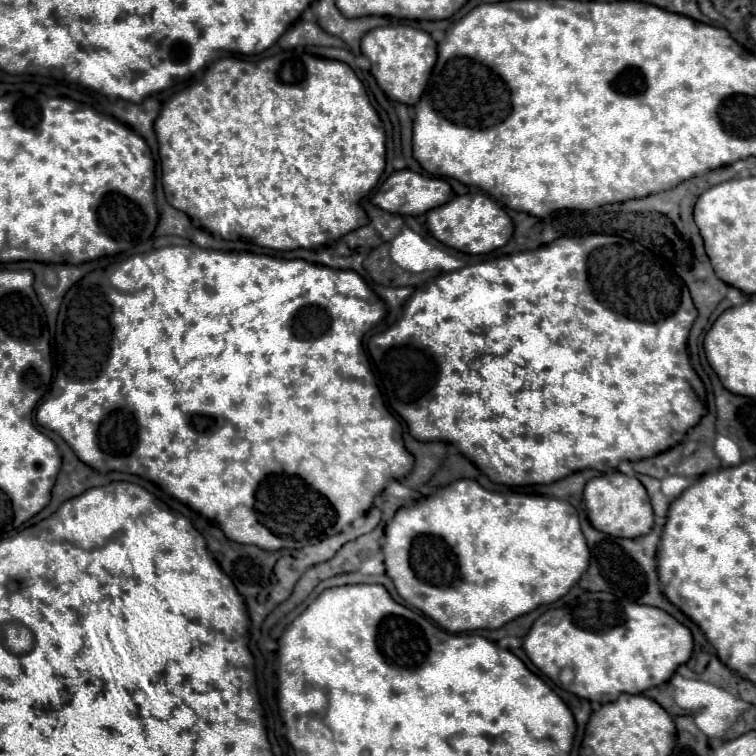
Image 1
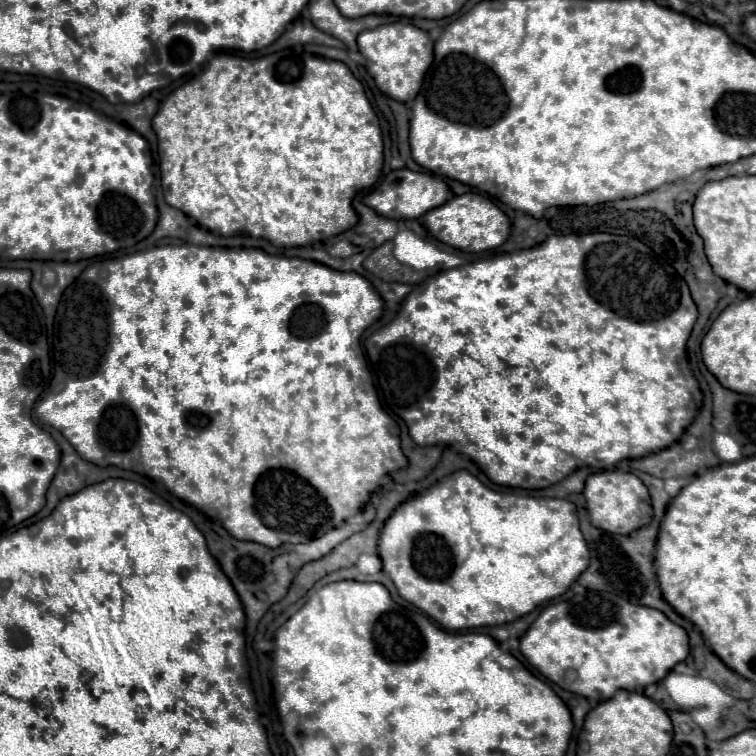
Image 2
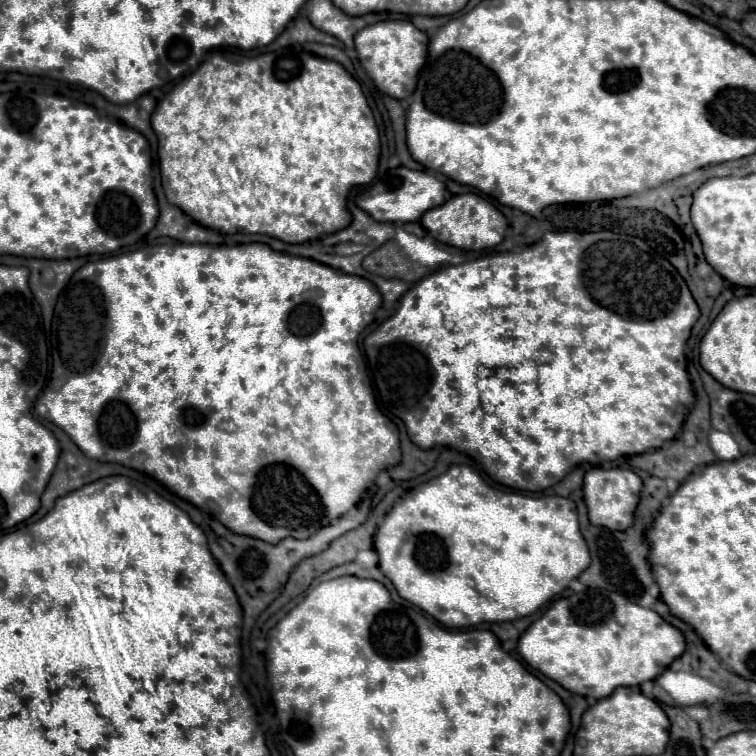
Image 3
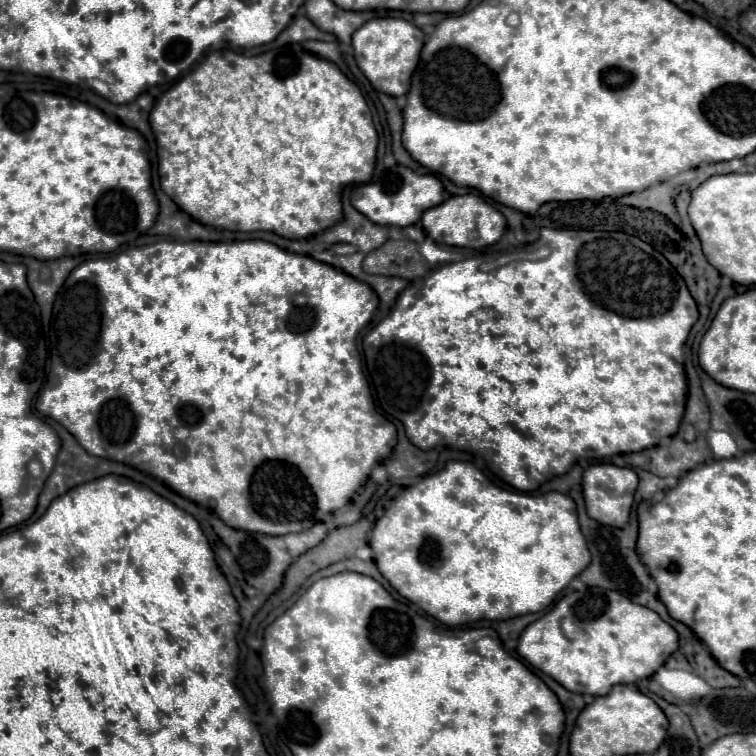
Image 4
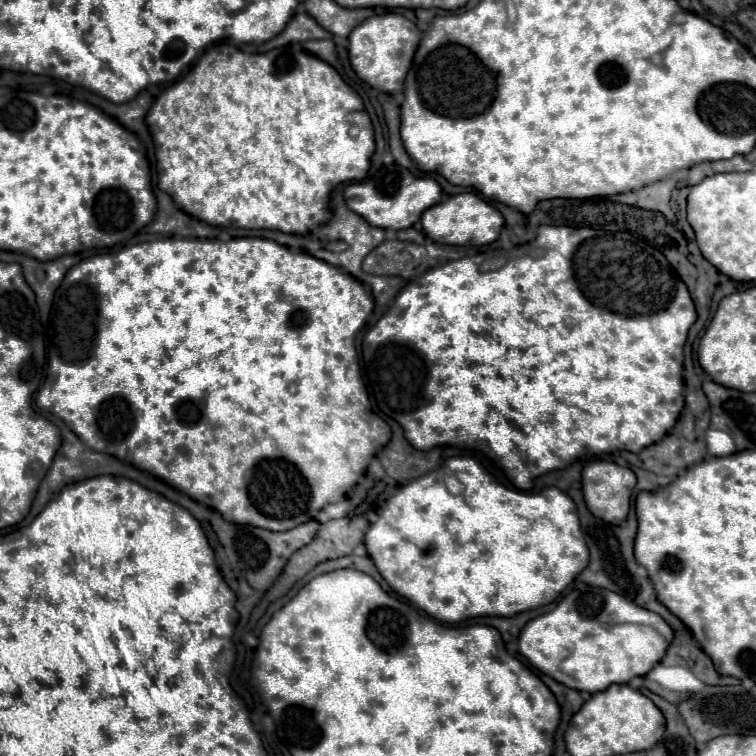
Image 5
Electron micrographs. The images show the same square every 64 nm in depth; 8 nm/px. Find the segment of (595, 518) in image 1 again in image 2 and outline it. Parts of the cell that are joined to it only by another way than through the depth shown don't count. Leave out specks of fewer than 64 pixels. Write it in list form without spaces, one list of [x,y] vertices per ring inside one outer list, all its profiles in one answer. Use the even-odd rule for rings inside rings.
[[[606,470],[606,472],[590,474],[586,478],[584,498],[586,498],[586,510],[590,516],[590,522],[596,528],[612,532],[612,534],[630,534],[632,530],[646,526],[652,516],[648,490],[642,484],[642,480],[638,476],[634,476],[632,472]]]

